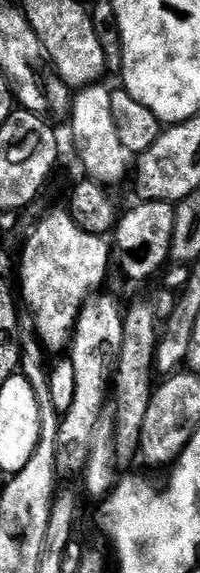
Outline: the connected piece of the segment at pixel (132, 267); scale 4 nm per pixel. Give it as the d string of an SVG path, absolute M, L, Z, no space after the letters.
M142 201L135 209L121 214L112 233L112 257L126 277L146 281L170 261L172 235L176 227L175 206L168 201Z

